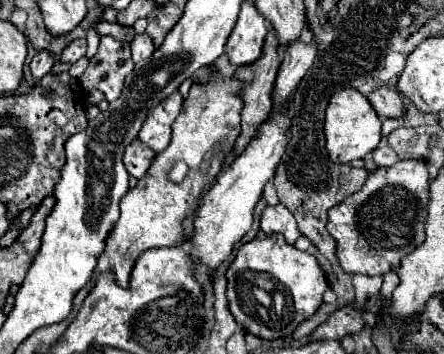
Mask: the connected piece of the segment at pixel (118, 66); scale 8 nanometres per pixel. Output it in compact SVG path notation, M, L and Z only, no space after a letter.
M101 37L97 55L89 61L87 71L81 75L81 83L87 91L99 89L105 93L107 101L117 101L121 97L121 89L125 77L133 69L133 59L129 51L129 43L121 43L113 37Z

